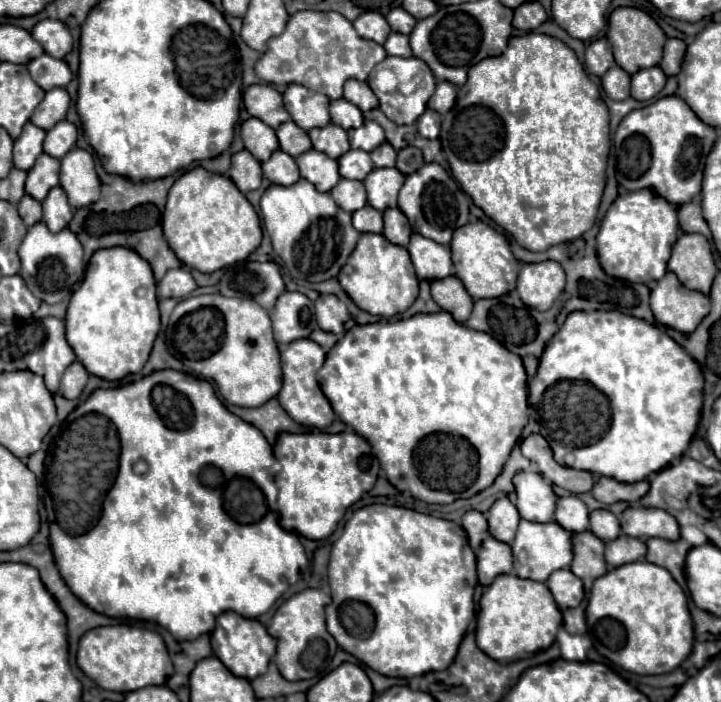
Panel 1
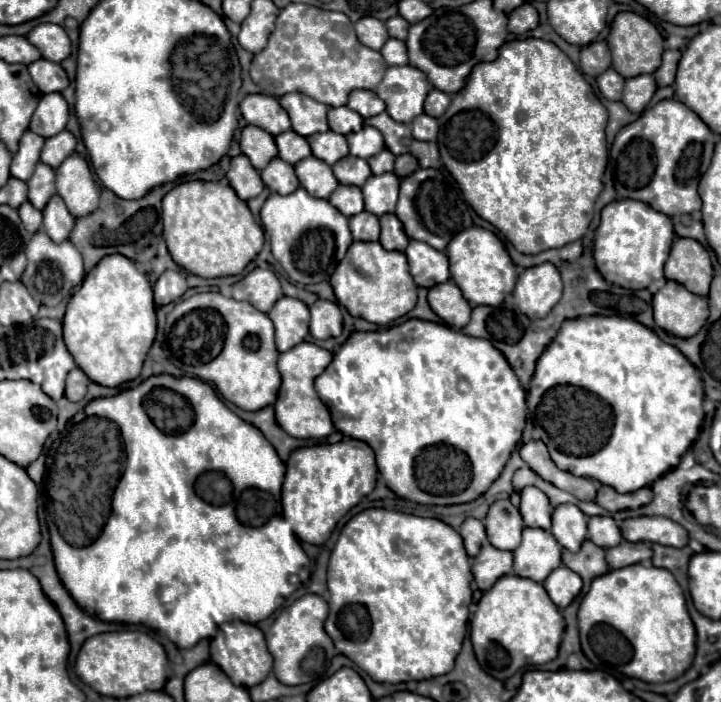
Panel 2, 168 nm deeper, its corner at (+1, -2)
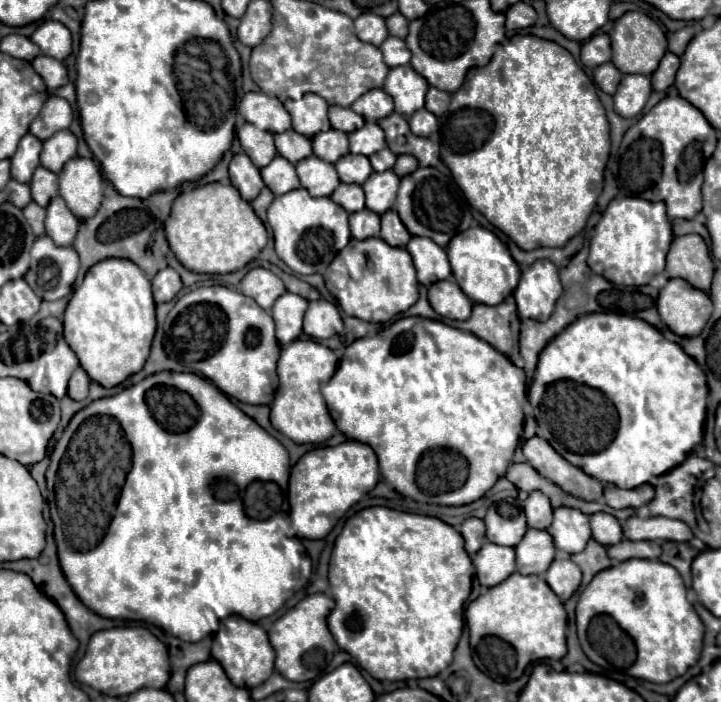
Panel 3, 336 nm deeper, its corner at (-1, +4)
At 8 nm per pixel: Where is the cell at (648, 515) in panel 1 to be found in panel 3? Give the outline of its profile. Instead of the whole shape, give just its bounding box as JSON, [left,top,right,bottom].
[623,516,693,542]

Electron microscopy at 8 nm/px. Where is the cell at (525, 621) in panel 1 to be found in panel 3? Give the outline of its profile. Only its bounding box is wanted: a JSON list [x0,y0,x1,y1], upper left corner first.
[465,572,567,678]

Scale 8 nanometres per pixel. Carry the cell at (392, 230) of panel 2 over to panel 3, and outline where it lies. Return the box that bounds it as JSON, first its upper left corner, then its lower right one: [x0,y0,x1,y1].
[381,210,411,248]

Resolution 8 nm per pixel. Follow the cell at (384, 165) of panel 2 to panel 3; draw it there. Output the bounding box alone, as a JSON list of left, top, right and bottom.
[369,148,397,172]

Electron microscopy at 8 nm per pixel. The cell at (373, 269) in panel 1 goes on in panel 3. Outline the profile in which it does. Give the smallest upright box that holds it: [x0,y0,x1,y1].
[325,238,419,322]

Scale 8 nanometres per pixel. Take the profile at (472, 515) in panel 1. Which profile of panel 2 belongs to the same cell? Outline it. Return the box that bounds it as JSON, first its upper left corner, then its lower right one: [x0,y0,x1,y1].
[459,518,485,558]

